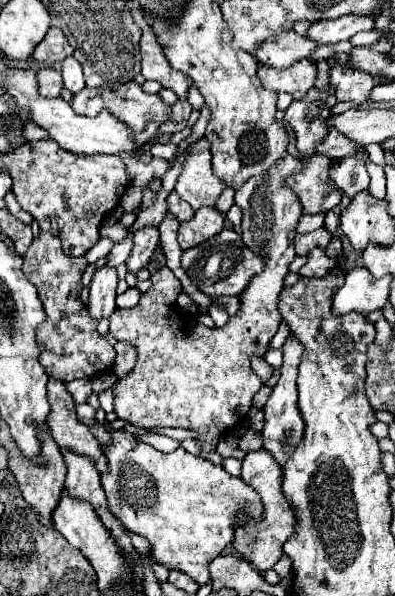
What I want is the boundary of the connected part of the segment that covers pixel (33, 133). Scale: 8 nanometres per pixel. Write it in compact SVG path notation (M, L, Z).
M30 122L30 124L26 126L26 130L24 130L24 138L26 138L26 142L28 142L28 140L42 140L42 138L50 138L50 134L48 134L44 128L40 128L40 126L36 126L34 122Z

